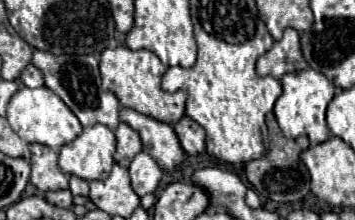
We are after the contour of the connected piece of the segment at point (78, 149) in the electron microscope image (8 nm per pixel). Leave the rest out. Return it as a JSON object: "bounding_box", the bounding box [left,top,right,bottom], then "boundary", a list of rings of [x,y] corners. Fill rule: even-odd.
{"bounding_box":[59,125,115,181],"boundary":[[[105,125],[85,127],[79,137],[63,145],[59,169],[65,175],[77,175],[87,181],[107,179],[113,167],[115,133]]]}

